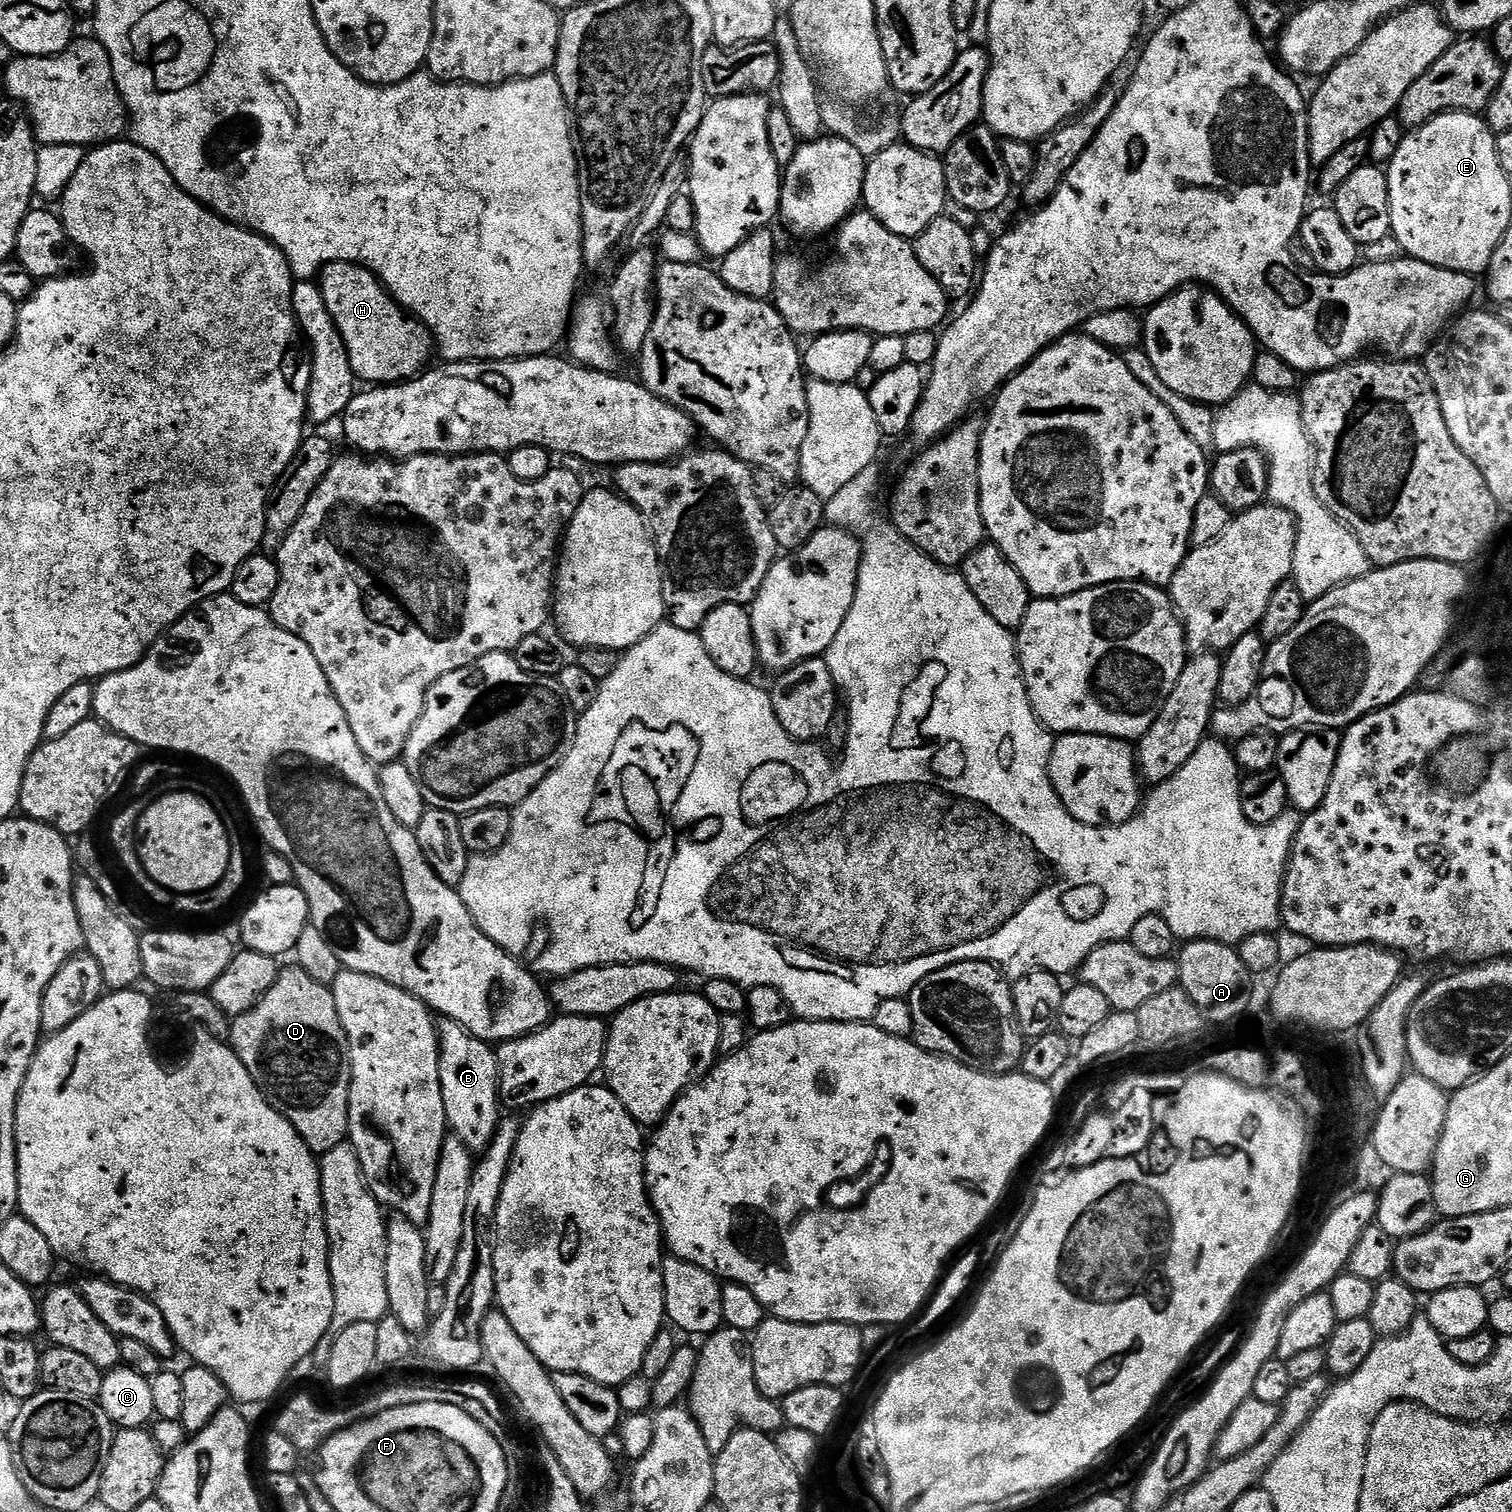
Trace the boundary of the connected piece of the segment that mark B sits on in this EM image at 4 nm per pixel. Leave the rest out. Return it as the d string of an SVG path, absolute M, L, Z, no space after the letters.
M441 1019L436 1032L440 1035L442 1106L448 1119L448 1128L451 1135L457 1136L473 1154L487 1152L502 1119L496 1048L487 1040L471 1036L453 1020Z

